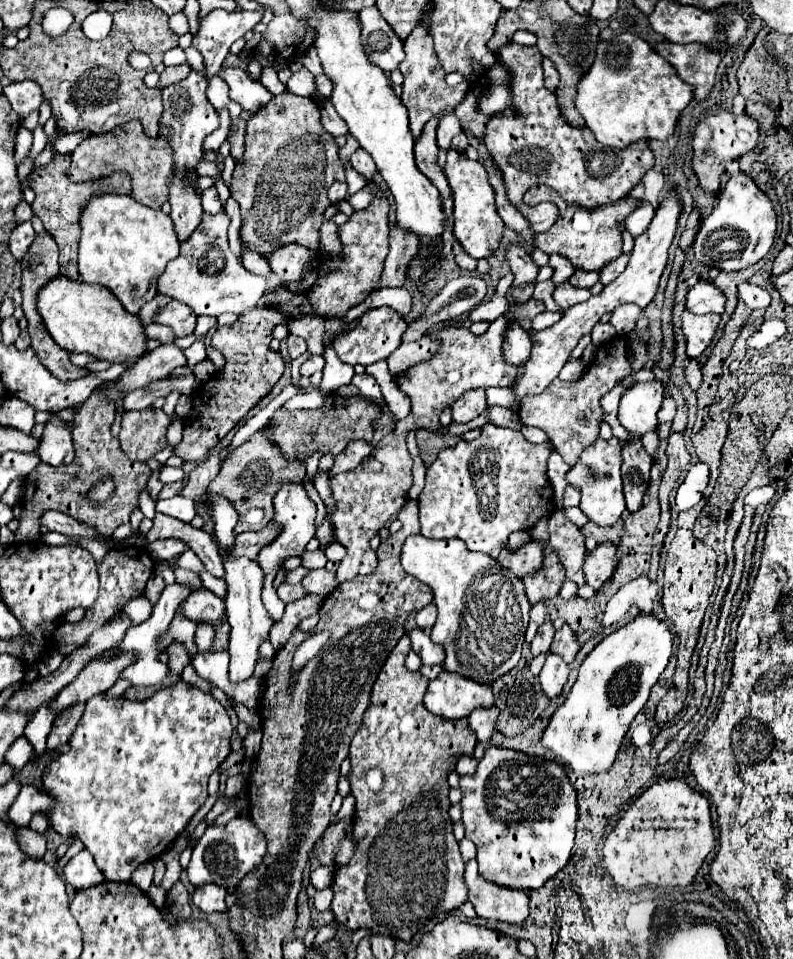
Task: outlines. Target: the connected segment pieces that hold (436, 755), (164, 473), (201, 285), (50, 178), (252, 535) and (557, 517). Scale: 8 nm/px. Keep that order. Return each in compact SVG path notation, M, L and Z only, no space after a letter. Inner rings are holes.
M403 635L373 685L371 703L363 715L363 725L351 741L349 781L355 797L355 853L347 865L335 869L335 879L331 885L331 911L339 925L345 925L351 931L369 927L373 933L403 941L411 941L411 937L429 919L437 917L439 913L449 913L467 901L463 879L465 863L461 859L457 839L453 837L453 821L447 813L451 805L447 797L447 775L455 769L457 759L463 755L471 757L477 745L477 737L469 729L467 718L445 721L425 711L423 695L429 679L405 667L405 657L409 651L409 635Z
M165 465L159 473L159 481L161 483L175 483L175 481L181 481L183 479L183 469L181 467L169 467Z
M225 211L217 215L203 215L201 225L181 245L181 255L171 261L165 273L159 277L159 293L169 295L189 305L197 315L221 315L225 311L241 315L257 305L267 289L267 279L255 275L243 267L243 263L231 253L227 243L229 215Z
M69 153L67 155L55 155L45 167L37 167L31 175L29 175L29 185L35 191L35 203L33 203L33 211L35 215L43 221L47 233L53 235L57 247L59 247L59 267L61 267L61 275L79 281L81 275L77 271L77 243L81 237L81 227L79 227L79 217L81 217L81 209L85 209L85 205L89 203L89 199L93 195L103 195L103 193L131 193L131 183L129 183L129 173L111 173L109 177L101 177L97 181L87 181L87 183L71 183L67 179L67 167L69 167Z
M271 521L265 529L261 529L261 531L249 531L249 533L241 533L241 535L237 535L237 541L235 541L235 545L233 545L233 557L239 557L239 555L243 555L243 557L249 557L249 559L253 559L253 561L257 561L257 555L259 555L259 551L265 547L265 545L269 545L275 537L277 537L277 533L281 531L281 527L275 523L275 521Z
M555 511L549 517L549 535L551 545L559 555L559 561L565 567L565 575L569 581L577 583L577 587L585 585L583 577L583 559L585 559L585 539L577 525L573 525L563 511Z

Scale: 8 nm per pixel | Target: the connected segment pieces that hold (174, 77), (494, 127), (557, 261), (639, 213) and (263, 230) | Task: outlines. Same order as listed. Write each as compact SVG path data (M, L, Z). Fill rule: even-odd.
M183 63L183 65L177 65L177 67L165 67L165 71L159 75L159 83L157 83L157 89L165 89L167 85L171 83L177 83L181 79L185 79L189 75L189 65Z
M511 41L505 49L497 49L495 55L511 73L509 91L513 93L513 109L489 119L485 145L503 173L511 203L531 221L535 233L545 233L555 223L555 217L543 219L543 203L531 207L523 203L523 195L531 185L549 185L567 203L593 209L627 197L643 175L653 169L655 159L647 141L637 141L625 149L609 149L603 147L587 127L571 127L565 117L561 117L555 93L547 91L543 85L543 55L537 47L525 47Z
M553 253L553 255L549 257L549 265L555 269L555 275L553 275L555 285L567 281L567 279L575 273L575 267L571 265L571 261L567 261L567 259L565 259L563 255L559 255L559 253Z
M645 201L639 209L635 209L635 211L627 217L627 221L625 221L625 229L627 229L633 237L641 235L641 233L643 233L643 229L645 229L645 227L649 227L649 221L651 221L653 213L655 213L655 211L653 211L651 203L649 203L649 201Z
M293 93L275 95L247 121L245 165L235 167L231 197L241 207L241 237L251 251L267 257L289 243L319 251L319 225L331 203L327 189L335 181L345 181L337 151L335 137L321 127L315 99Z

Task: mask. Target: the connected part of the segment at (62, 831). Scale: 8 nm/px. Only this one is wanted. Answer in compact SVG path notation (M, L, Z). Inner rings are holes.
M183 681L173 685L173 687L155 691L145 701L129 701L129 699L123 699L123 697L107 697L107 695L91 697L91 701L87 703L87 707L83 711L83 717L81 717L79 725L75 727L75 731L69 739L71 749L65 755L51 761L49 767L45 767L45 771L43 771L43 791L55 799L53 809L43 811L47 821L49 821L49 827L53 827L53 831L57 831L63 837L77 835L81 839L81 843L85 845L85 849L93 855L95 865L105 875L105 879L117 881L117 883L129 881L129 877L131 877L133 869L137 869L137 865L141 865L143 861L151 861L151 859L159 857L163 851L169 849L169 845L175 841L175 837L187 827L191 817L205 803L205 799L207 799L207 779L227 759L227 755L231 751L231 743L229 743L231 735L233 735L233 725L231 725L227 709L209 691L201 691L201 689L197 689L193 685L187 685Z

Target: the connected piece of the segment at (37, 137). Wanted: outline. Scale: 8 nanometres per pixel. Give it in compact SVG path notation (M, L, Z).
M42 126L36 127L33 131L33 144L29 152L28 157L30 159L36 159L39 153L43 151L47 143L46 135Z

